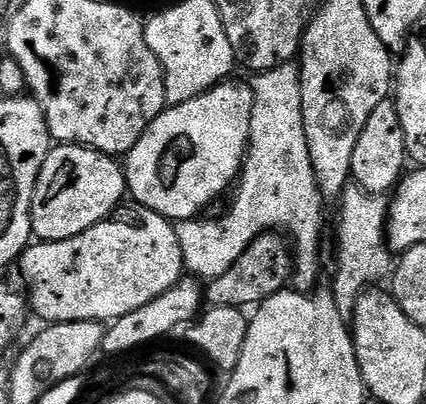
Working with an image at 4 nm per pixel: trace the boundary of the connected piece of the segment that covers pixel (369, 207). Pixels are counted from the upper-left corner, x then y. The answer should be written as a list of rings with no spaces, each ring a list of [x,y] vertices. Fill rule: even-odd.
[[[350,186],[339,201],[341,207],[341,221],[337,224],[337,277],[333,280],[332,295],[342,309],[349,310],[357,303],[361,293],[370,286],[377,286],[381,279],[390,275],[395,260],[387,239],[387,225],[389,222],[389,200],[385,196],[376,196],[373,192]]]

